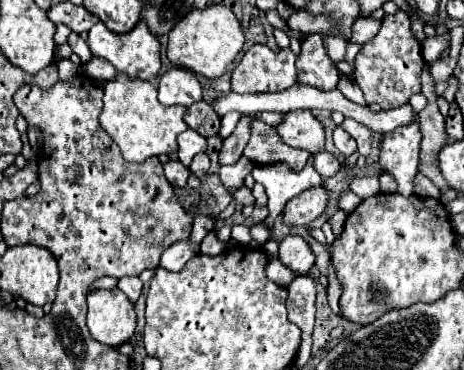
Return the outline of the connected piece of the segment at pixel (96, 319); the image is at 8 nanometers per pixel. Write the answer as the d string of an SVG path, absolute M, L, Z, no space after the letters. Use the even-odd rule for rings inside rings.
M97 289L87 297L87 325L95 341L119 347L135 333L135 307L119 289Z

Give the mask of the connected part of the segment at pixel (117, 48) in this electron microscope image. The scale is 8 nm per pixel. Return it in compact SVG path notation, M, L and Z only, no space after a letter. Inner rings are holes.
M139 21L133 31L123 33L123 35L115 35L113 31L107 31L107 27L103 27L103 23L97 23L91 27L87 43L95 57L107 59L119 73L127 73L131 79L153 79L159 75L161 43L159 43L157 35L151 35L149 27L143 21Z

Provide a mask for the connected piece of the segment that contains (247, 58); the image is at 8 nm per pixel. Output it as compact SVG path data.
M253 45L235 67L231 75L231 89L237 93L275 93L295 85L295 55L287 47L281 53L273 53L267 45Z

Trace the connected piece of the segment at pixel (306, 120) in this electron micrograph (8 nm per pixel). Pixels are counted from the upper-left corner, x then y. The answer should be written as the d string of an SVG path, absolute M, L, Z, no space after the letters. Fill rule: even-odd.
M311 111L285 113L283 121L275 125L275 131L291 147L299 147L309 153L319 153L325 149L323 125L313 117Z

